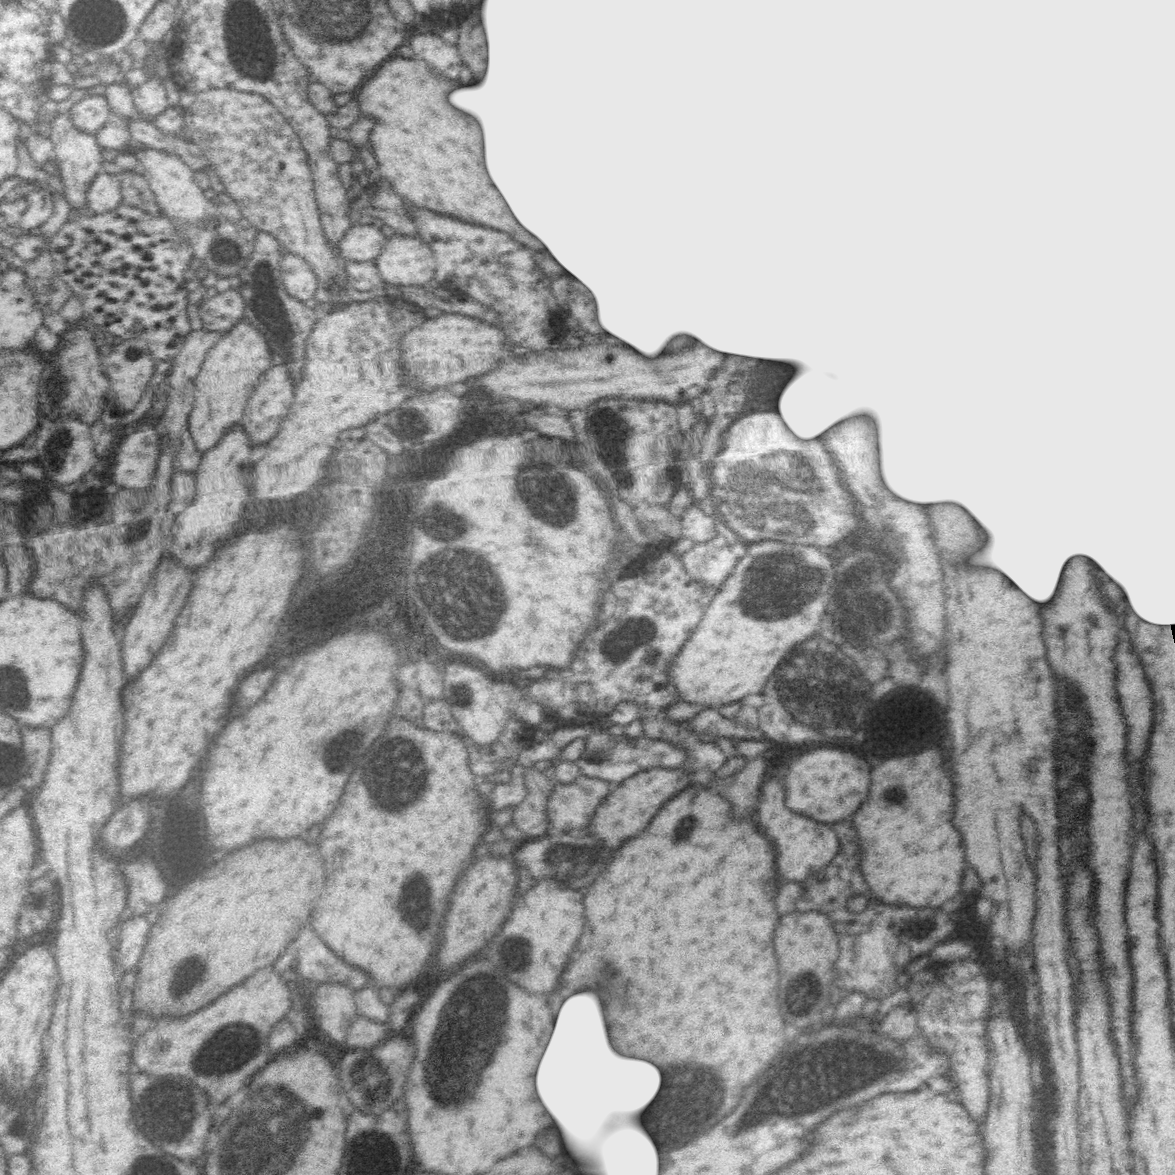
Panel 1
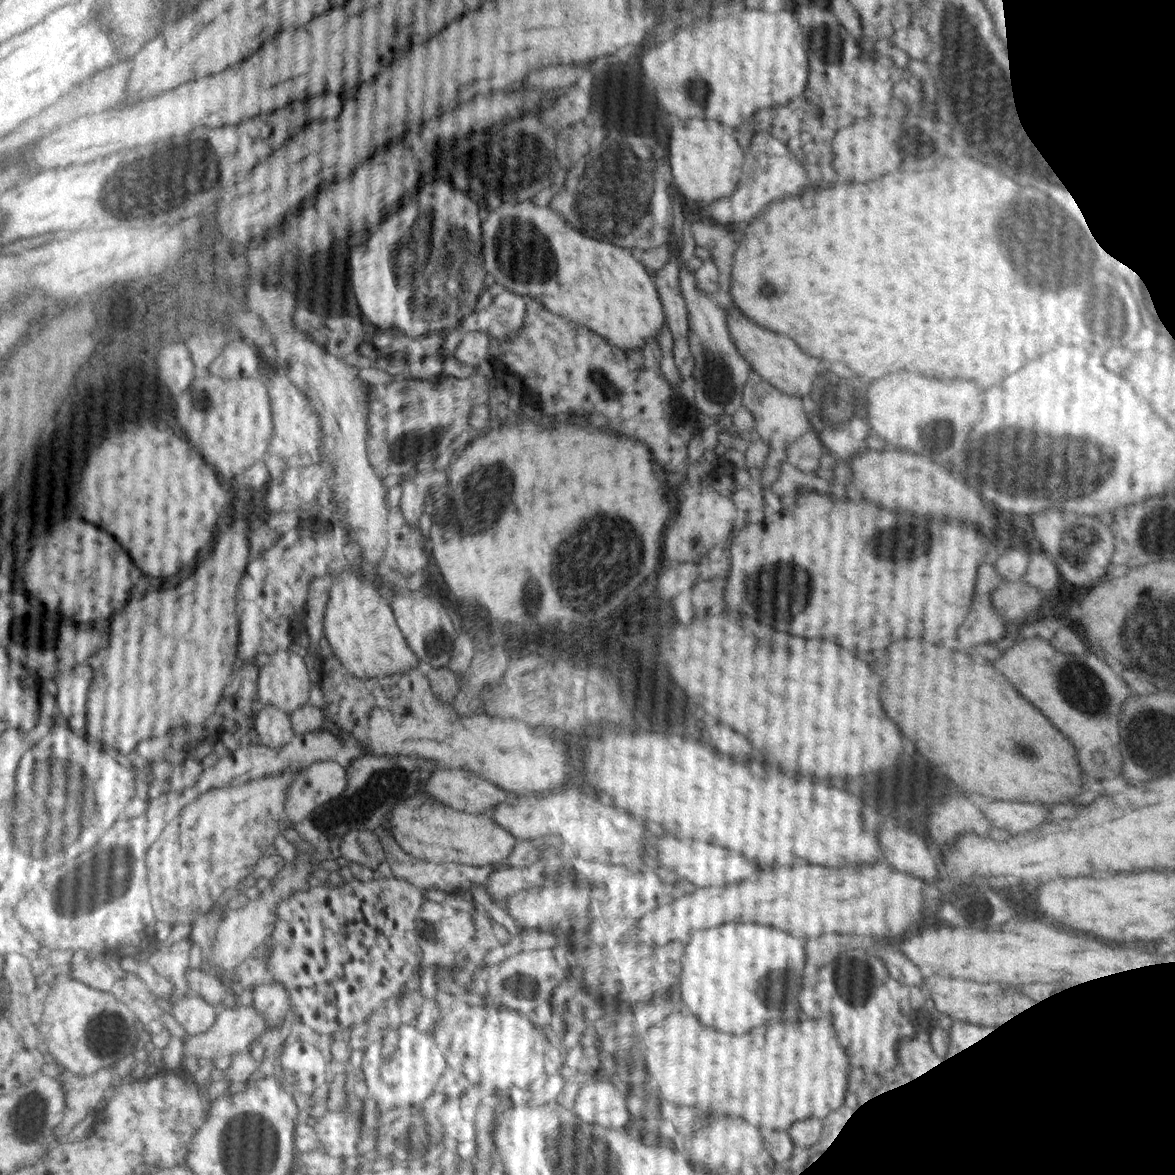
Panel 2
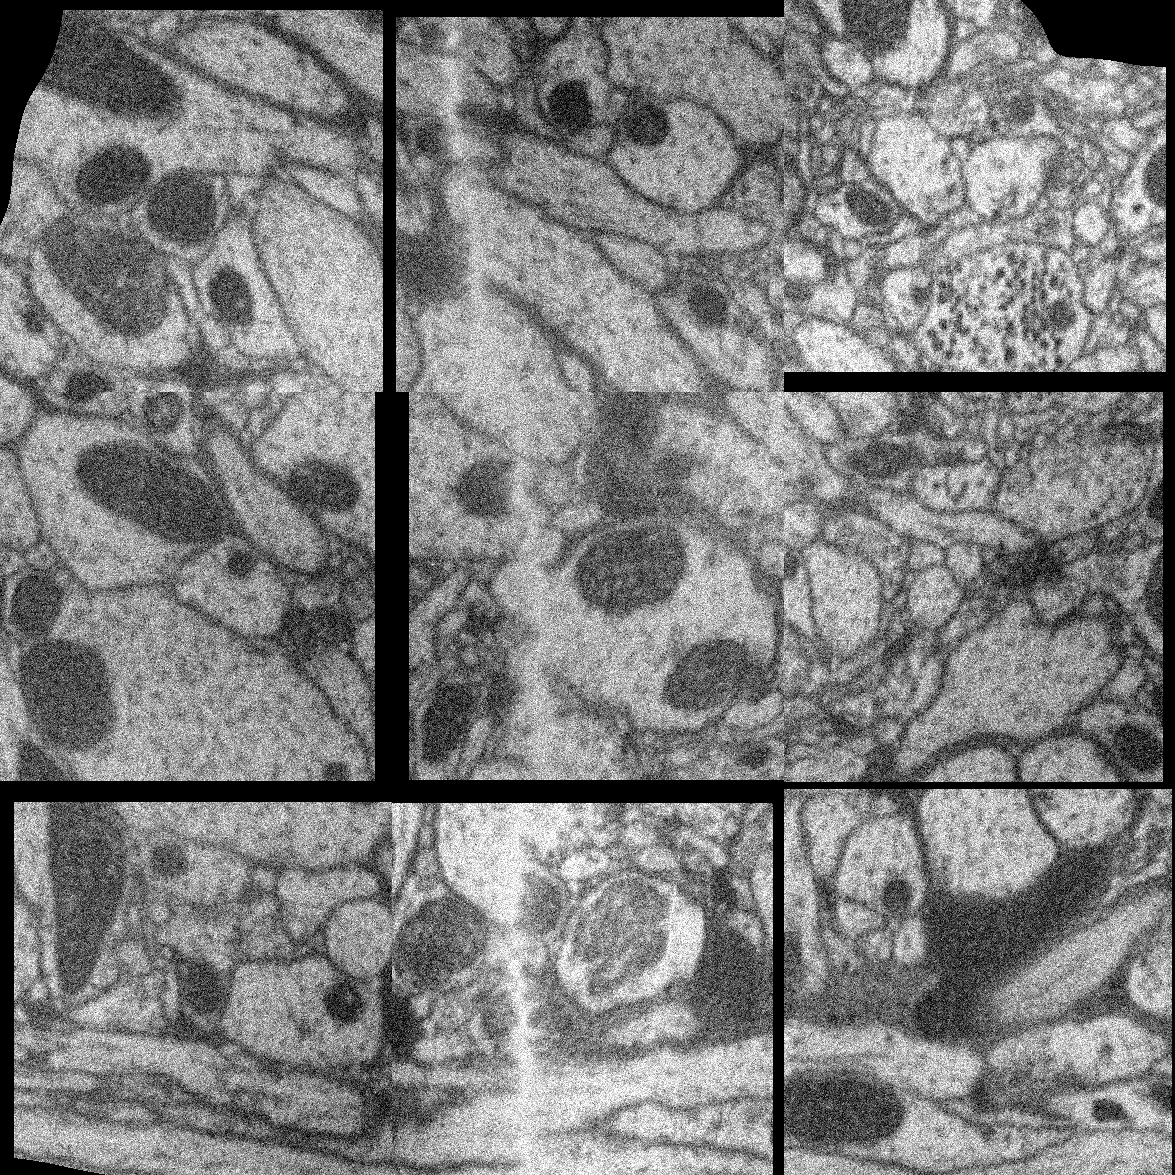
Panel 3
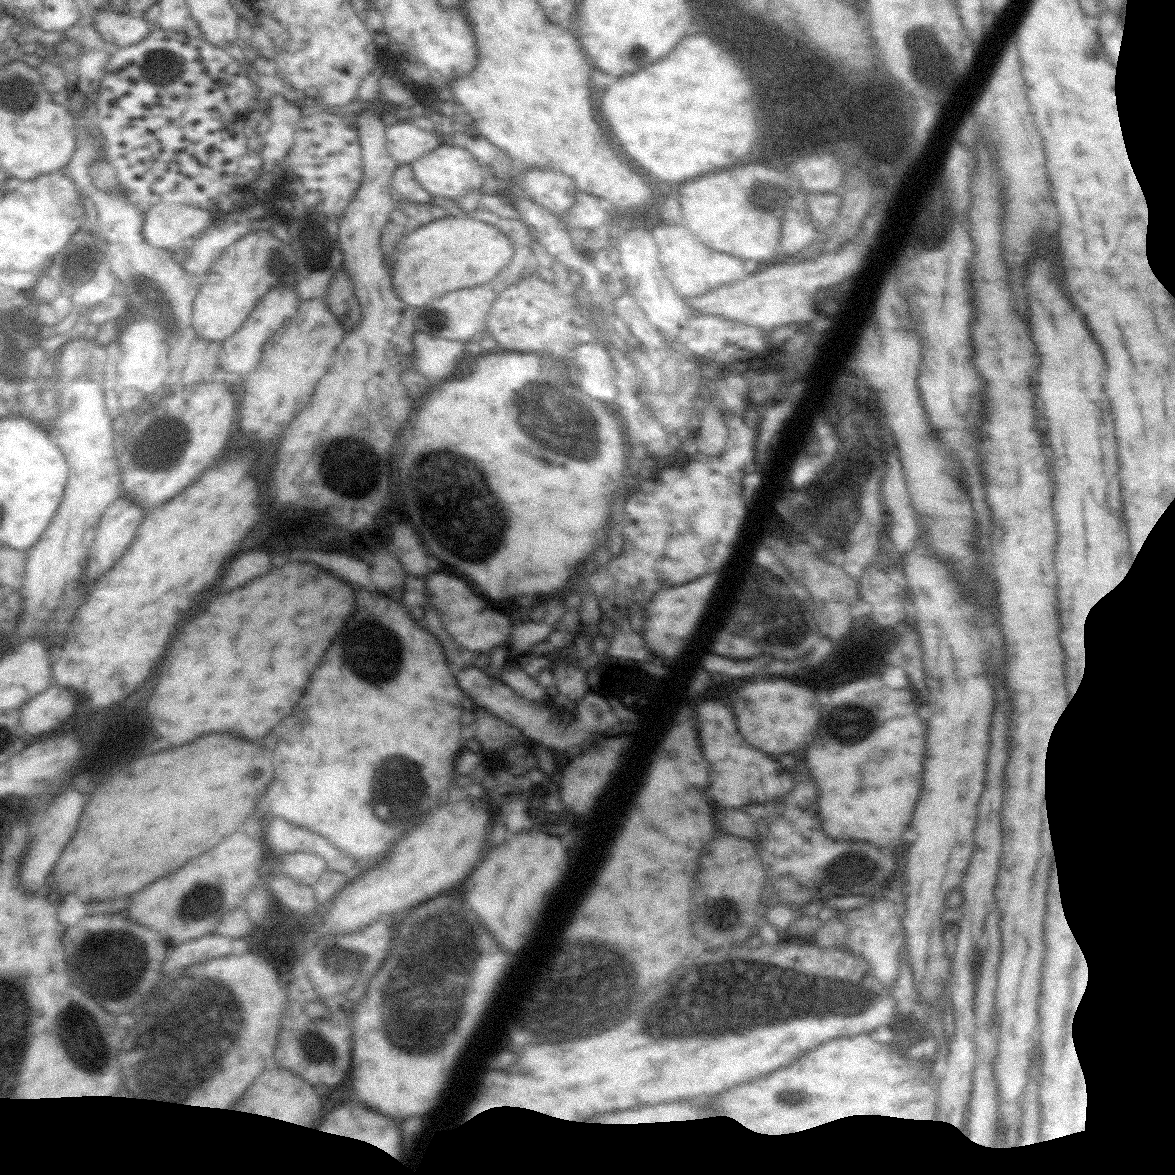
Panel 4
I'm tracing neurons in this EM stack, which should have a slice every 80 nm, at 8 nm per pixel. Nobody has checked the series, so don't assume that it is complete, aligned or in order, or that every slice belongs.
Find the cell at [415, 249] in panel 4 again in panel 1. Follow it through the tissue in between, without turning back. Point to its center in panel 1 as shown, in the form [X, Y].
[450, 349]

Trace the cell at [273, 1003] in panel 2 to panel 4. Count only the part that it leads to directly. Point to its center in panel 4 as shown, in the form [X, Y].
[123, 30]

